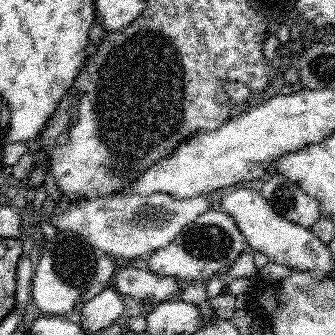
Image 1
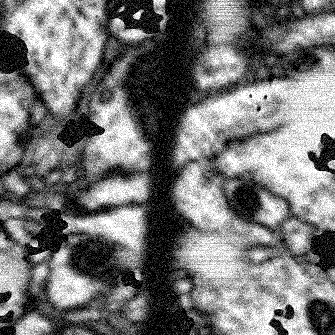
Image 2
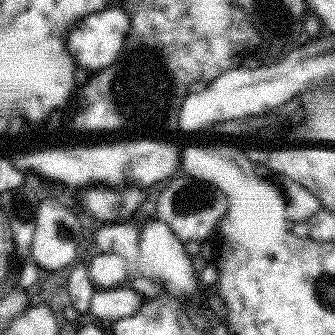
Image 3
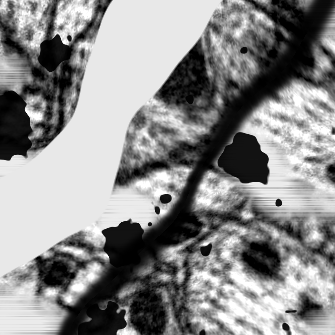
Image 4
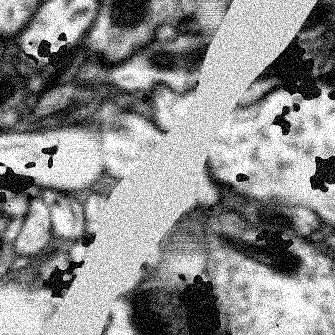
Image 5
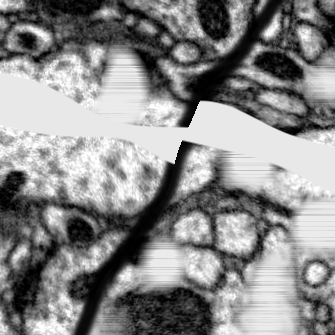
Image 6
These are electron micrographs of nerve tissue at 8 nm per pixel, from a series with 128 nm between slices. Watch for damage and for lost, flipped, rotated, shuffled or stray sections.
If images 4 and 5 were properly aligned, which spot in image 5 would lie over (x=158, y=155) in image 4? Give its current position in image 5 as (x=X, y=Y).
(x=97, y=103)

